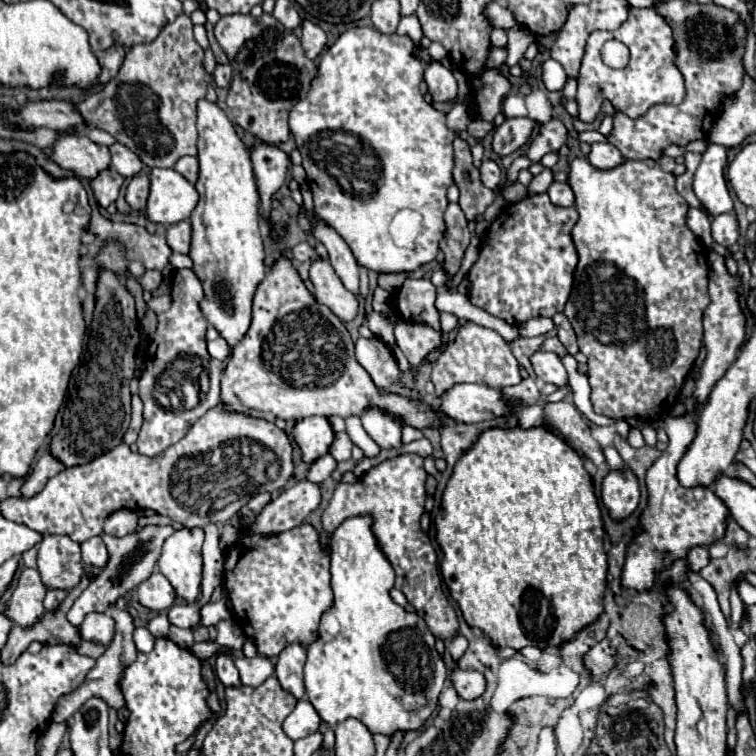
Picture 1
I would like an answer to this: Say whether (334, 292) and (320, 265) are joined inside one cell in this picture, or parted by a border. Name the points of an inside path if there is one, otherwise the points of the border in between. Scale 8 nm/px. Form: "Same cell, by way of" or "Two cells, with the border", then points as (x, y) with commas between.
Same cell, by way of (328, 278)

